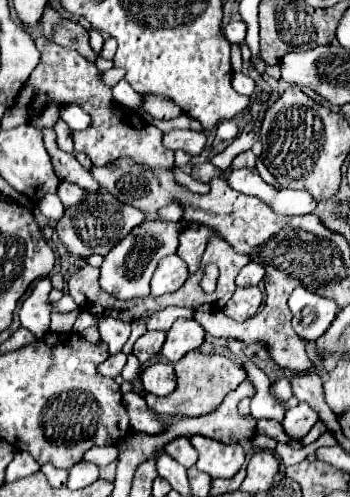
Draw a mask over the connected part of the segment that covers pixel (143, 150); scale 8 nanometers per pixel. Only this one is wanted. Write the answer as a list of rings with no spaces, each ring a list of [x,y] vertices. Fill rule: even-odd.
[[[36,38],[36,48],[40,50],[42,58],[36,70],[30,74],[26,88],[34,90],[34,100],[30,104],[30,110],[34,114],[42,114],[44,108],[58,104],[78,104],[86,114],[90,114],[92,124],[86,130],[72,130],[74,148],[76,152],[84,152],[90,156],[94,166],[106,166],[108,162],[114,162],[116,158],[132,158],[140,166],[148,168],[174,168],[174,150],[168,150],[162,144],[162,130],[158,130],[152,124],[146,124],[134,110],[116,106],[112,88],[116,86],[116,78],[124,76],[124,70],[112,68],[104,74],[98,72],[94,62],[88,62],[72,48],[62,48],[48,38]]]

